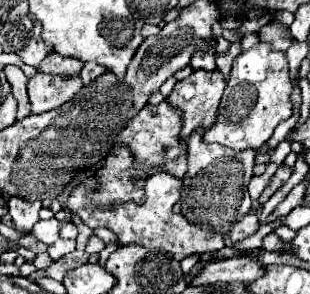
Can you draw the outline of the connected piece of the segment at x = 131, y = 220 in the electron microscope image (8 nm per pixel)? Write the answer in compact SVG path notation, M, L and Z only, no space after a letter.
M168 173L148 177L144 205L128 203L128 205L120 205L116 209L96 209L94 205L90 205L88 195L86 195L88 189L92 189L92 185L94 185L94 179L88 179L82 185L78 185L76 189L72 189L70 199L68 199L68 209L72 213L76 213L84 221L84 225L88 225L90 229L108 227L118 237L118 245L142 245L152 251L166 251L166 253L172 253L176 257L176 261L182 261L184 257L190 257L190 255L218 251L224 247L222 235L204 231L198 225L188 223L188 219L184 215L174 215L172 205L180 199L182 183L176 181L176 177L172 177Z

